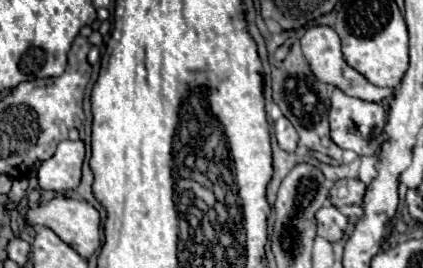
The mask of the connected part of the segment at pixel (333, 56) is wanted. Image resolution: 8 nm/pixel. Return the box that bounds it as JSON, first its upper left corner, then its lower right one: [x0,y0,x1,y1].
[301,26,393,102]

